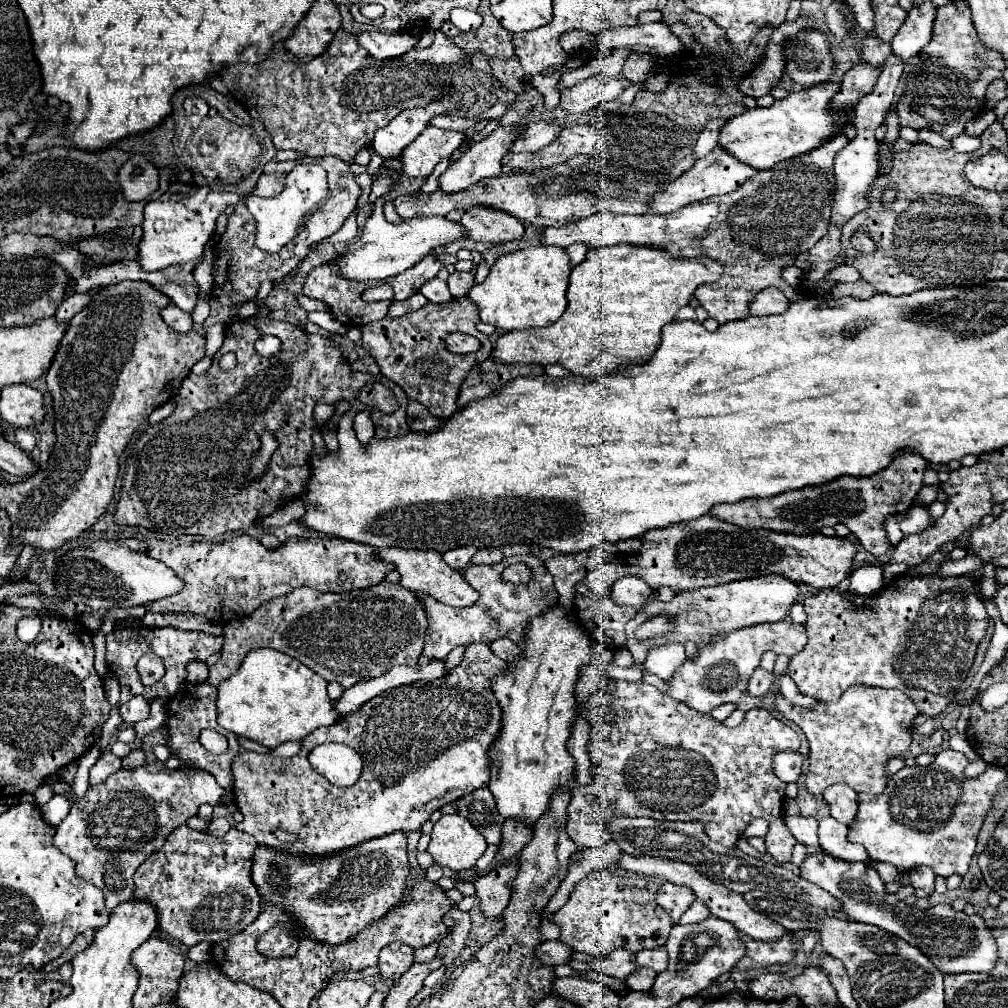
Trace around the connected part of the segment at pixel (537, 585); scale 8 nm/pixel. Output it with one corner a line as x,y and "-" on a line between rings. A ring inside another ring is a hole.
511,556
511,558
503,558
499,564
493,566
467,566
463,572
465,580
481,594
481,598
477,600
477,604
469,606
469,608
449,608
447,604
441,604
437,600
433,600
431,596
421,596
417,594
423,604
425,610
429,612
429,632
427,632
427,640
425,640
425,648
423,648
423,656
427,658
435,658
435,660
445,660
445,656
457,648
457,646
467,646
473,642
483,642
483,644
491,644
495,638
507,636
511,638
515,644
523,644
525,638
525,628
527,628
527,620
529,616
537,616
543,614
545,610
549,610
549,606
553,606
559,600
559,594
553,586
553,578
545,572
545,566
539,558
535,556
-
511,564
527,564
533,578
527,584
511,584
503,580
503,570

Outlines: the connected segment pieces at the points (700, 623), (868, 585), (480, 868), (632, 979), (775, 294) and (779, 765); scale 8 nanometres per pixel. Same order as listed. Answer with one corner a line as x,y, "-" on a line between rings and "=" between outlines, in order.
773,574
759,576
759,578
745,578
745,580
709,586
709,588
697,588
697,590
689,590
689,592
677,592
677,596
671,602
661,602
661,600
647,602
637,612
637,616
627,622
627,626
625,626
627,644
629,644
633,658
637,662
643,662
645,646
633,640
635,628
641,626
641,622
645,622
645,618
649,618
649,616
669,614
675,618
677,632
671,636
665,636
665,642
679,640
681,644
685,644
687,640
691,640
697,646
705,646
715,636
721,636
721,634
727,634
727,632
733,632
739,628
763,624
763,622
783,620
785,616
789,616
789,608
793,606
793,600
797,598
797,594
799,594
797,584
785,580
783,576
773,576
=
863,566
851,572
849,592
869,596
875,594
883,586
883,568
881,566
=
489,846
489,848
485,850
485,854
477,860
477,864
475,864
475,870
477,870
477,872
489,872
489,870
491,870
489,864
491,864
491,860
493,860
493,852
497,852
497,846
=
637,966
637,968
629,974
629,978
627,978
625,982
627,982
629,990
649,992
649,990
651,990
651,986
653,986
653,982
655,982
655,976
657,976
657,974
655,974
651,968
=
765,288
755,294
753,302
749,304
749,314
751,316
769,316
769,314
781,314
789,306
789,300
785,294
777,288
=
781,752
773,758
773,772
779,776
779,780
797,782
797,778
803,772
803,756
799,752

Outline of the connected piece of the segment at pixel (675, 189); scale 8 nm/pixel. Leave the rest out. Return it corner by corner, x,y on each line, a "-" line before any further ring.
715,146
713,152
709,152
709,156
705,158
699,158
695,162
693,168
689,168
683,176
679,176
677,180
669,182
663,192
659,192
657,198
653,198
651,202
651,210
649,214
669,214
669,212
675,212
691,202
699,202
699,200
705,200
709,196
715,196
715,194
727,194
727,192
733,192
737,190
747,178
751,178
757,170
749,168
747,164
739,162
737,158
733,158
729,152
725,152
725,148
721,146

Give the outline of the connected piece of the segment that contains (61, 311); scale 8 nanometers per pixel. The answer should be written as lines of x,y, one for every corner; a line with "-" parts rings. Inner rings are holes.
91,288
91,290
83,292
83,294
73,294
73,296
65,298
65,300
59,304
55,318
57,318
57,320
63,320
63,322
69,322
77,312
81,312
81,310
91,302
91,298
93,298
95,294
97,294
97,290

